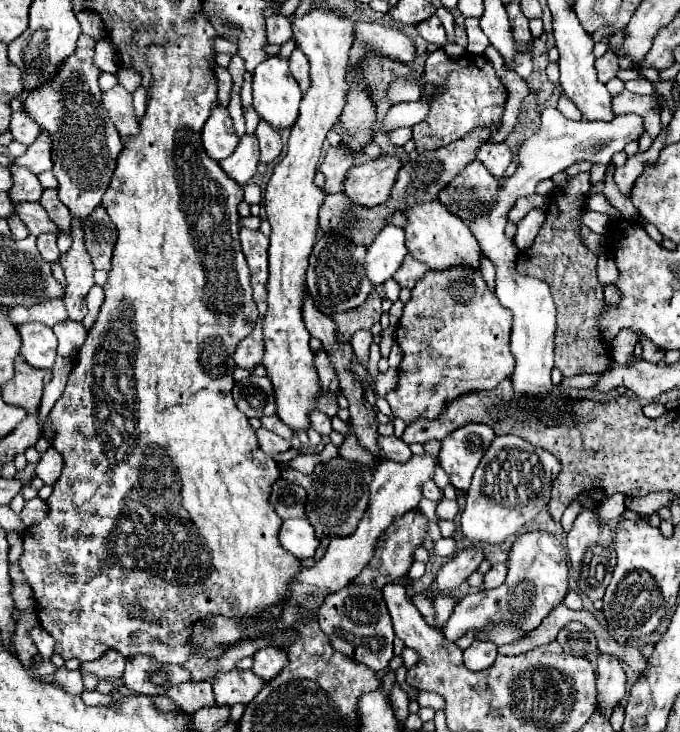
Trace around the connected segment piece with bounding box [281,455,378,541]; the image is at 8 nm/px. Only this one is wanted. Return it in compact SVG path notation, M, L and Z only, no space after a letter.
M338 455L328 463L318 463L310 475L304 475L296 469L288 469L281 473L281 477L306 489L308 493L308 501L304 505L306 519L314 525L316 537L320 537L322 541L324 537L334 537L334 531L338 531L338 537L344 537L356 529L358 521L364 517L368 509L368 497L370 497L368 485L372 481L372 473L376 465L378 461L374 461L372 467L364 467Z

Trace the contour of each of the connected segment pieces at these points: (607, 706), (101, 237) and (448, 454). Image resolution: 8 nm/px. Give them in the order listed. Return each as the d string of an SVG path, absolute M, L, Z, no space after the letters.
M600 653L598 657L598 675L596 675L596 691L598 691L598 709L604 715L612 713L612 707L624 697L624 671L620 661L608 653Z
M102 205L96 207L94 213L86 219L84 231L86 231L86 249L92 257L94 267L110 271L110 257L112 257L118 233Z
M468 423L440 441L440 445L444 443L444 451L440 447L438 461L456 489L466 491L470 487L472 473L494 437L488 425Z

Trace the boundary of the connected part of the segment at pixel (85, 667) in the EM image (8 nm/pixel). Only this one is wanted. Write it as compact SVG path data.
M106 651L100 659L96 659L92 663L82 663L80 671L82 673L90 671L90 673L98 675L100 679L120 679L124 673L124 663L126 663L126 657L122 653Z

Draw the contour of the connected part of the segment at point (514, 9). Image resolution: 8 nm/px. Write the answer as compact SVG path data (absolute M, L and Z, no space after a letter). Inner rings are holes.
M506 3L506 11L508 11L508 17L510 17L514 39L518 41L518 49L526 51L526 47L528 47L526 41L532 39L532 33L530 33L530 27L528 27L528 19L524 17L524 13L522 13L518 3Z

